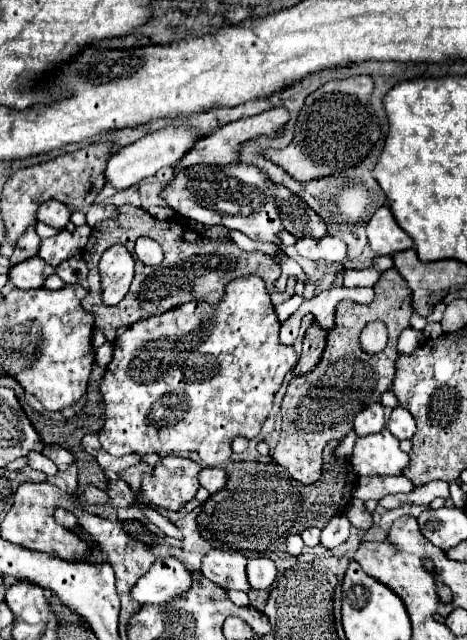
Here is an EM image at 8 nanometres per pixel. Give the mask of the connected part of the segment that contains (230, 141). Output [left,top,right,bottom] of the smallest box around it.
[174,106,290,170]

